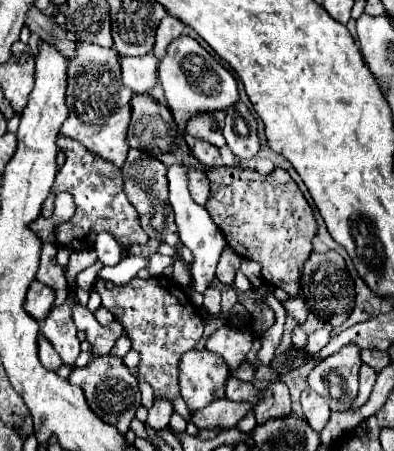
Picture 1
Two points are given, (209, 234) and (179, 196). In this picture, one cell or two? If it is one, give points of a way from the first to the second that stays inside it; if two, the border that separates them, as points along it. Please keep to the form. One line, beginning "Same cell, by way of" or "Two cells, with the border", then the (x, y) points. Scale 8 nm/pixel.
Same cell, by way of (196, 215)

